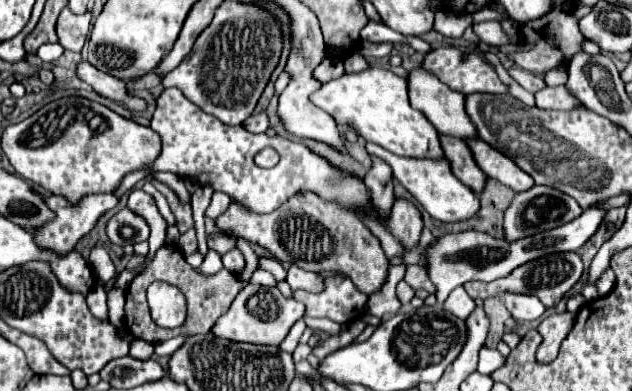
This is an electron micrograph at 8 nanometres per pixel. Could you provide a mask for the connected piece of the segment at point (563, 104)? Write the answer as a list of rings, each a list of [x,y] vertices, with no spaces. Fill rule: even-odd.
[[[556,86],[556,88],[540,90],[536,94],[536,106],[546,110],[574,110],[574,108],[582,108],[584,104],[566,86]]]

